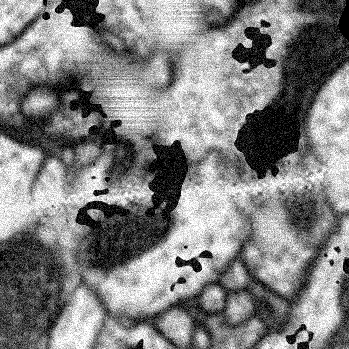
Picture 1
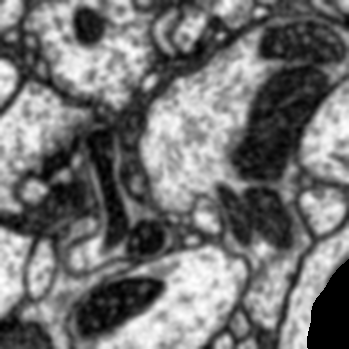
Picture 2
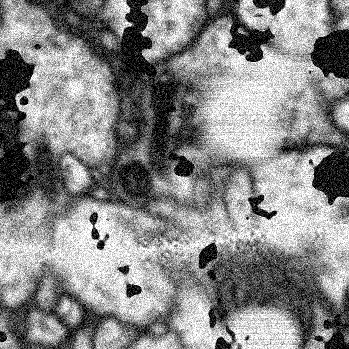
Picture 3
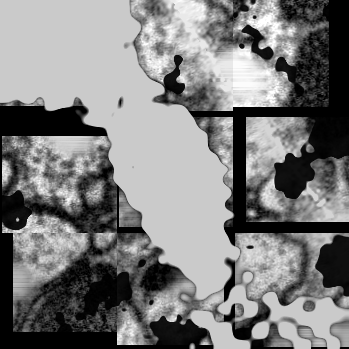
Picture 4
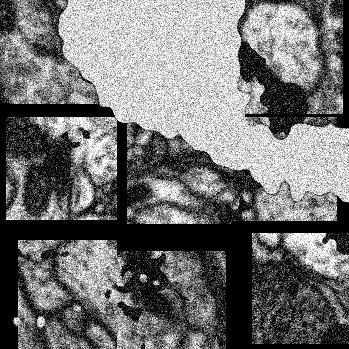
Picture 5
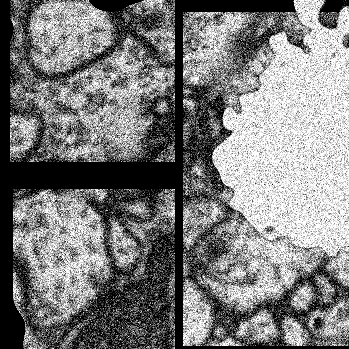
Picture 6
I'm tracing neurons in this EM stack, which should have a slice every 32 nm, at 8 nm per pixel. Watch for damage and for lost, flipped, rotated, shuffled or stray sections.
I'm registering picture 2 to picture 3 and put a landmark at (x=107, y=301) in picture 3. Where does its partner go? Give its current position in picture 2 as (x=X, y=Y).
(x=176, y=345)

